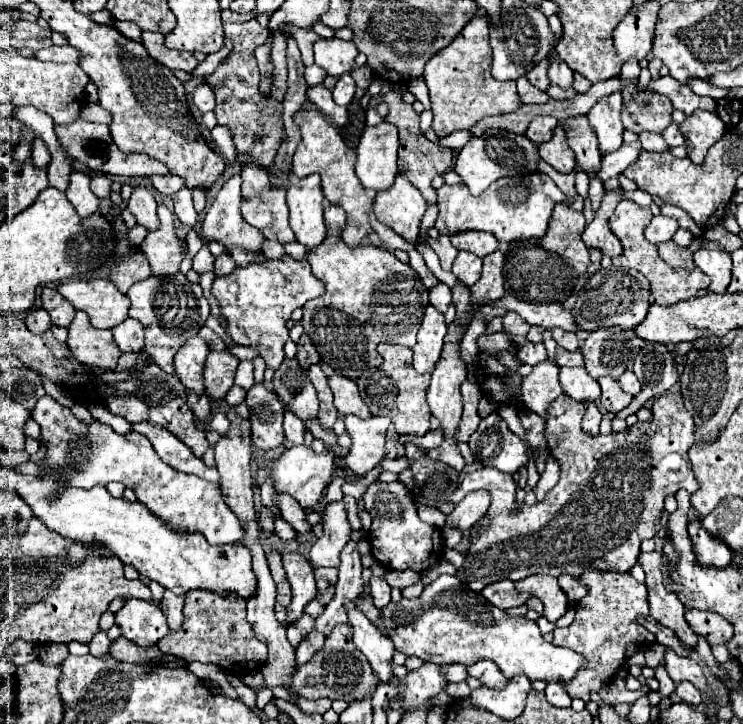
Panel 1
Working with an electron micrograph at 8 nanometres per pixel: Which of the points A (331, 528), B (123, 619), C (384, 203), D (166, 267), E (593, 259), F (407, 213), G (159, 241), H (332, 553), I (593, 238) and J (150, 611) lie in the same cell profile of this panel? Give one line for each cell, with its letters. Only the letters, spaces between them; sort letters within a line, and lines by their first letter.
A H
B J
C F
D G
E
I

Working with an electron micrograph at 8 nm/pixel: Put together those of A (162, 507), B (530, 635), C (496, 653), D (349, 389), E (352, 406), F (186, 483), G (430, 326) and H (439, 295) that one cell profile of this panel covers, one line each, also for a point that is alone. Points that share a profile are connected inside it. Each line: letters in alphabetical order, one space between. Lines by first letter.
A F
B C
D E
G
H

